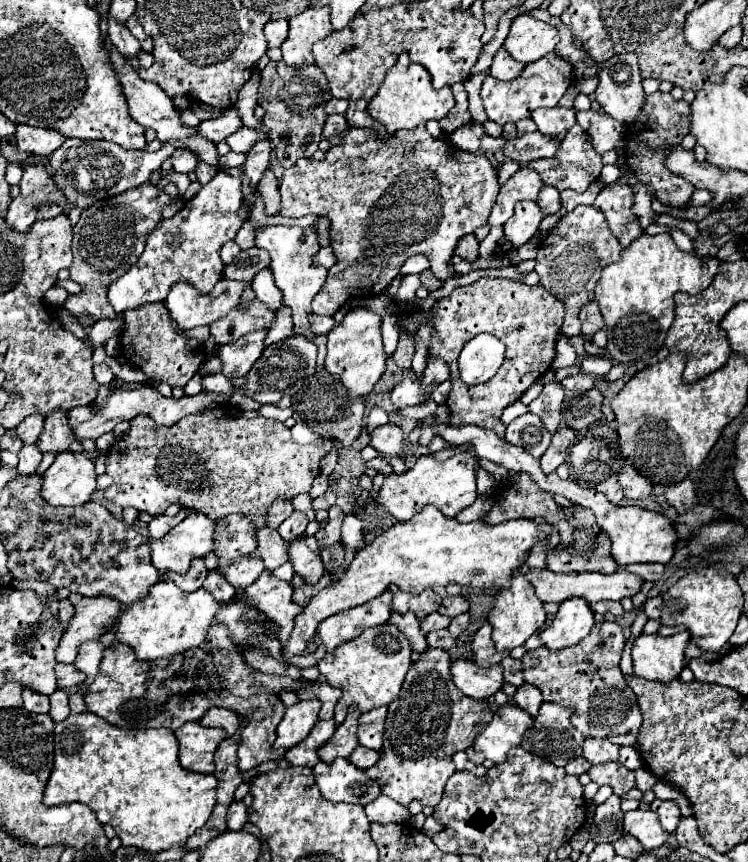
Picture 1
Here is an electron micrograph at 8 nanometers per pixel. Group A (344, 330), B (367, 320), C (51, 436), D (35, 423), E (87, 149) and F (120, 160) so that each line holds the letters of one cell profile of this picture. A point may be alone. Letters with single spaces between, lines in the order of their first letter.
A B
C
D
E F

